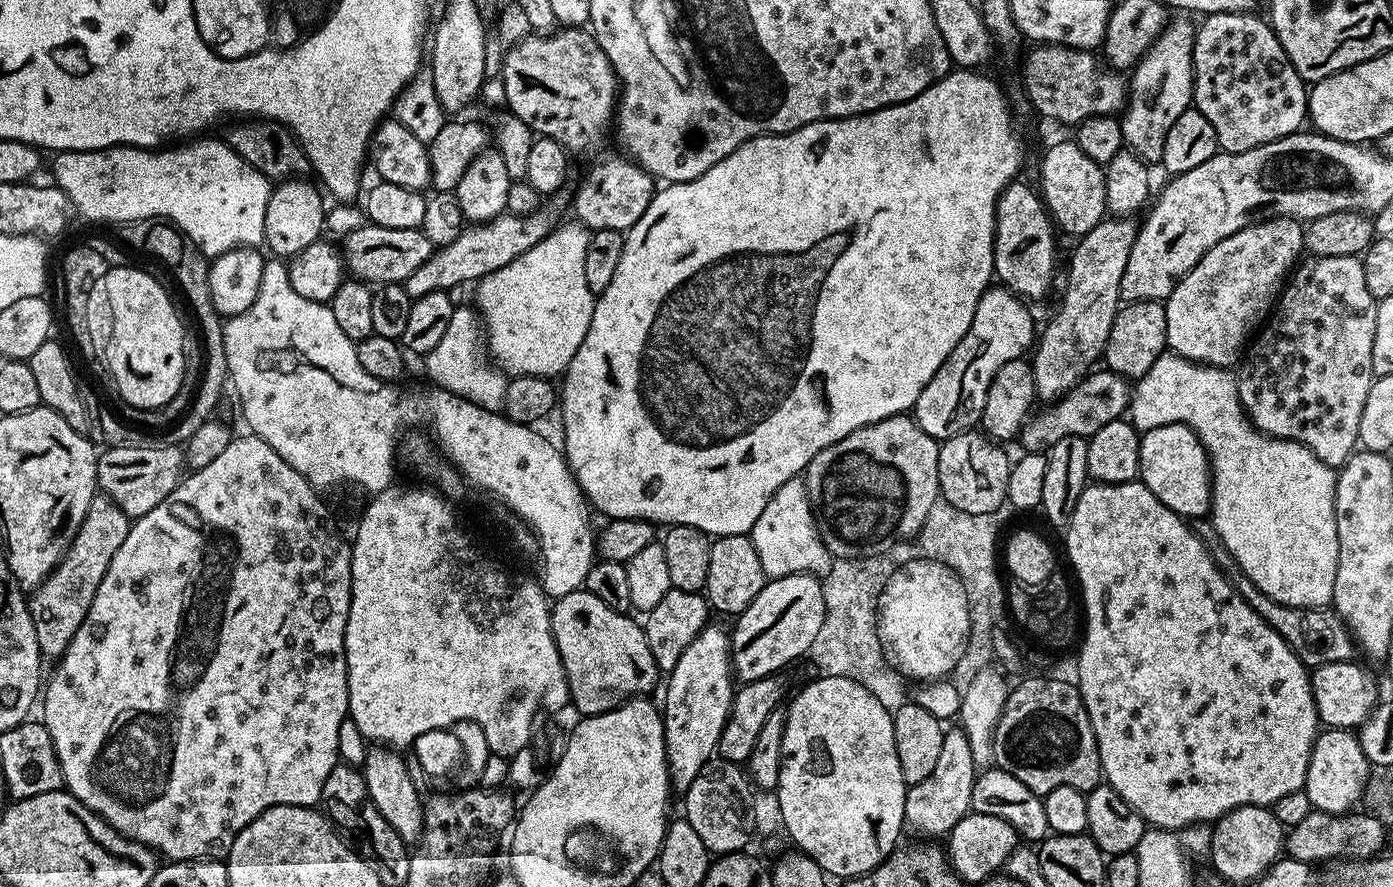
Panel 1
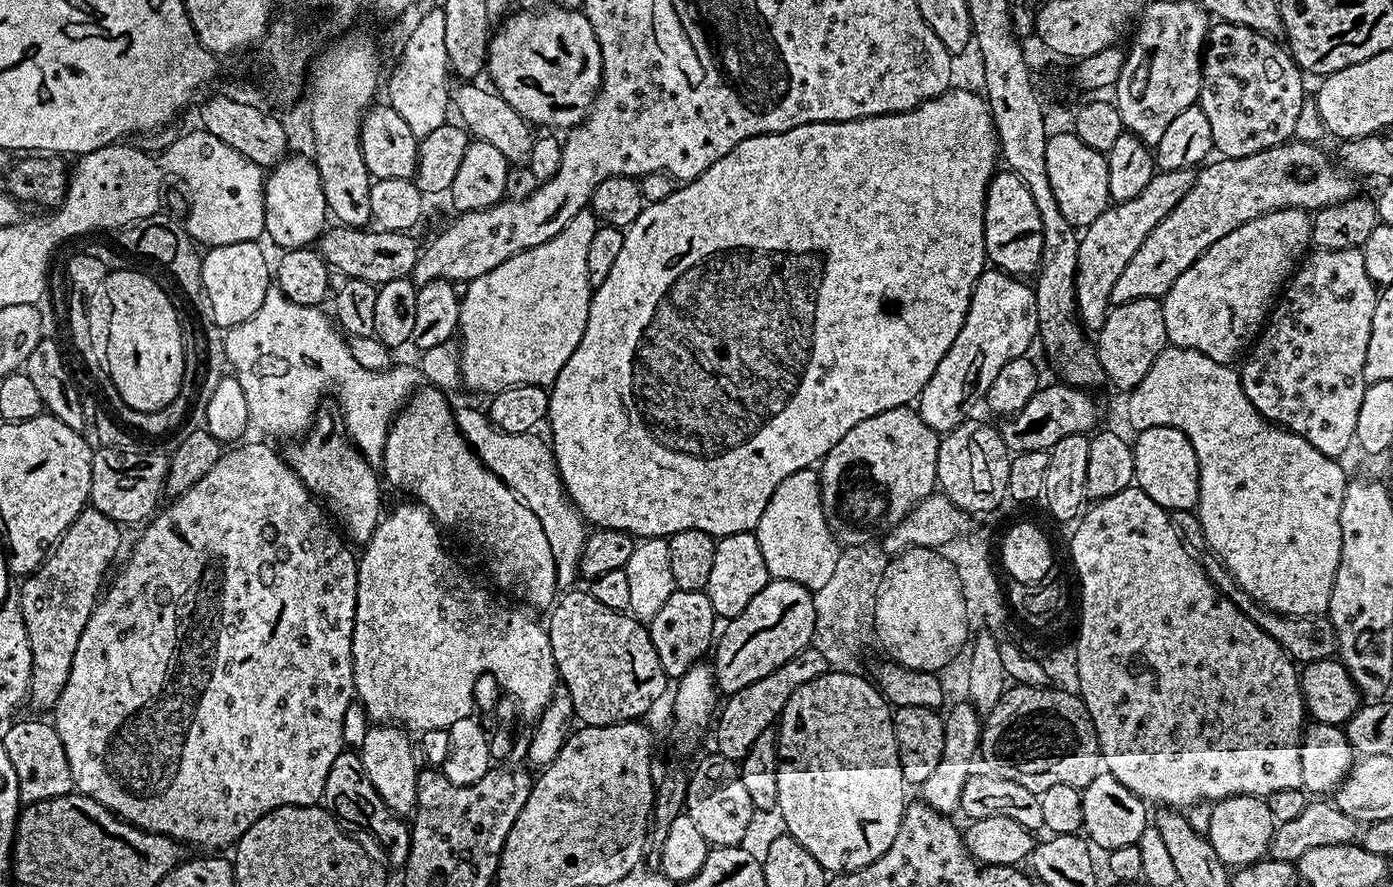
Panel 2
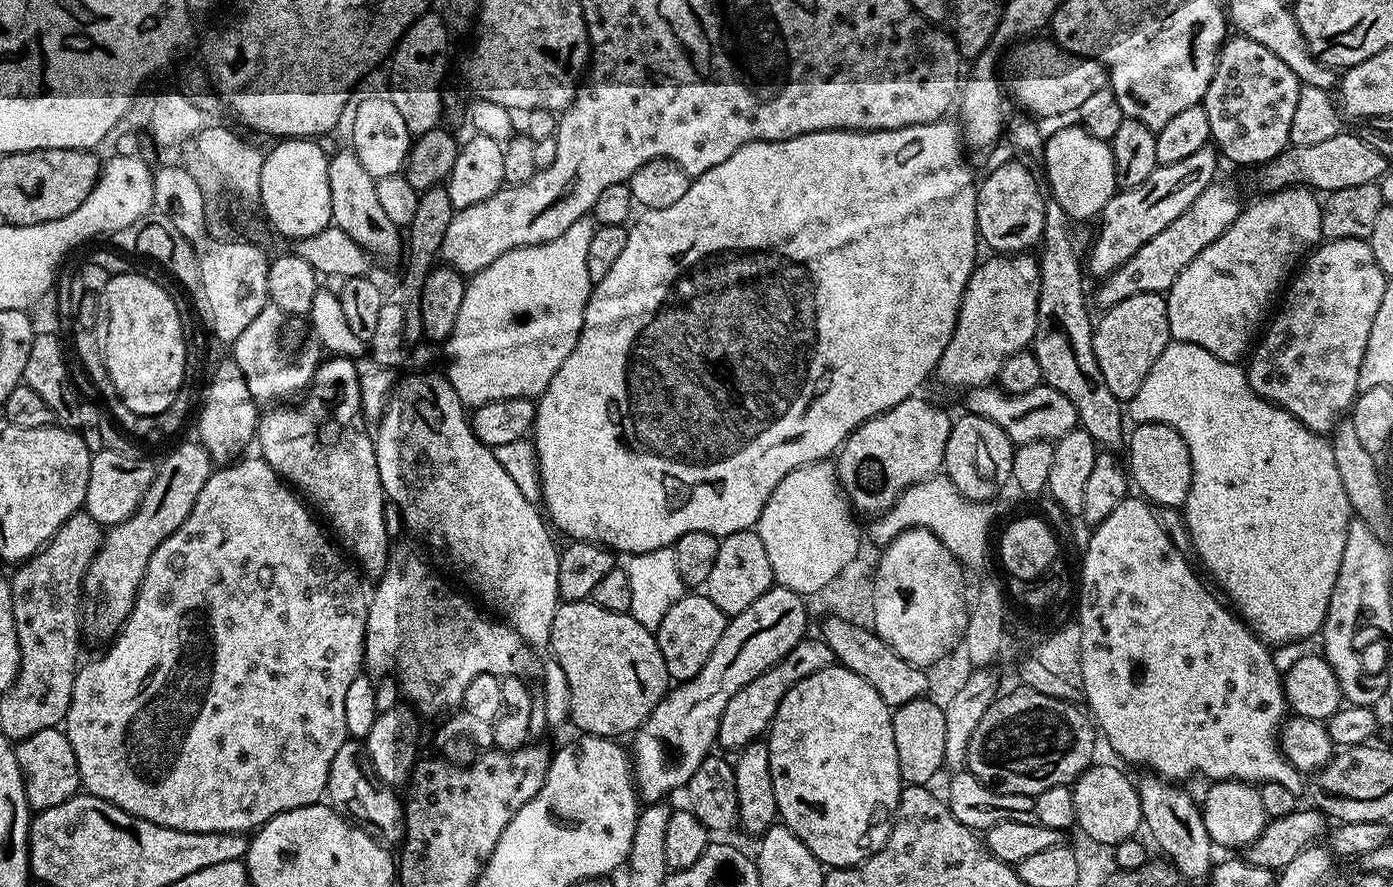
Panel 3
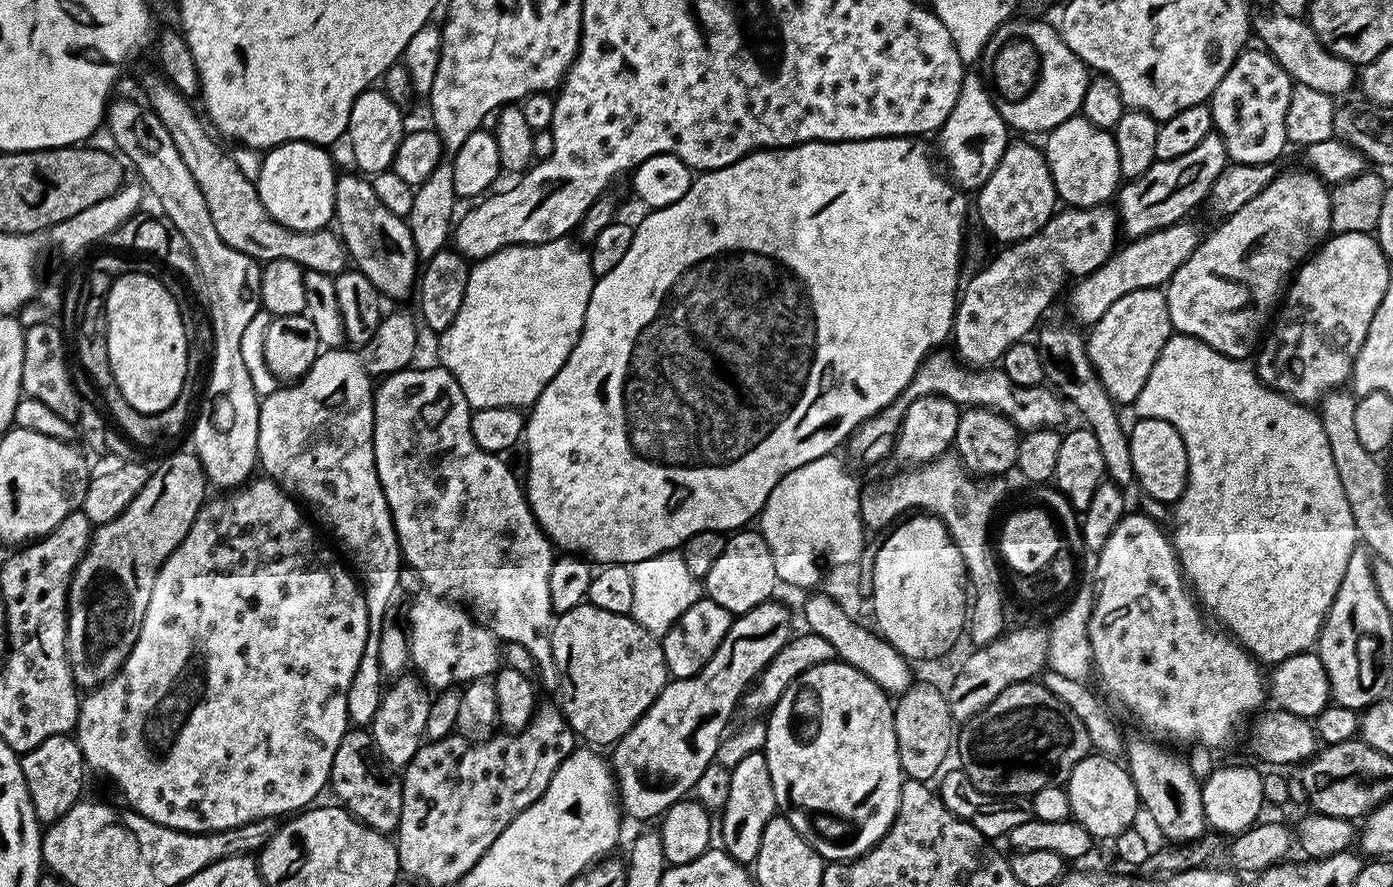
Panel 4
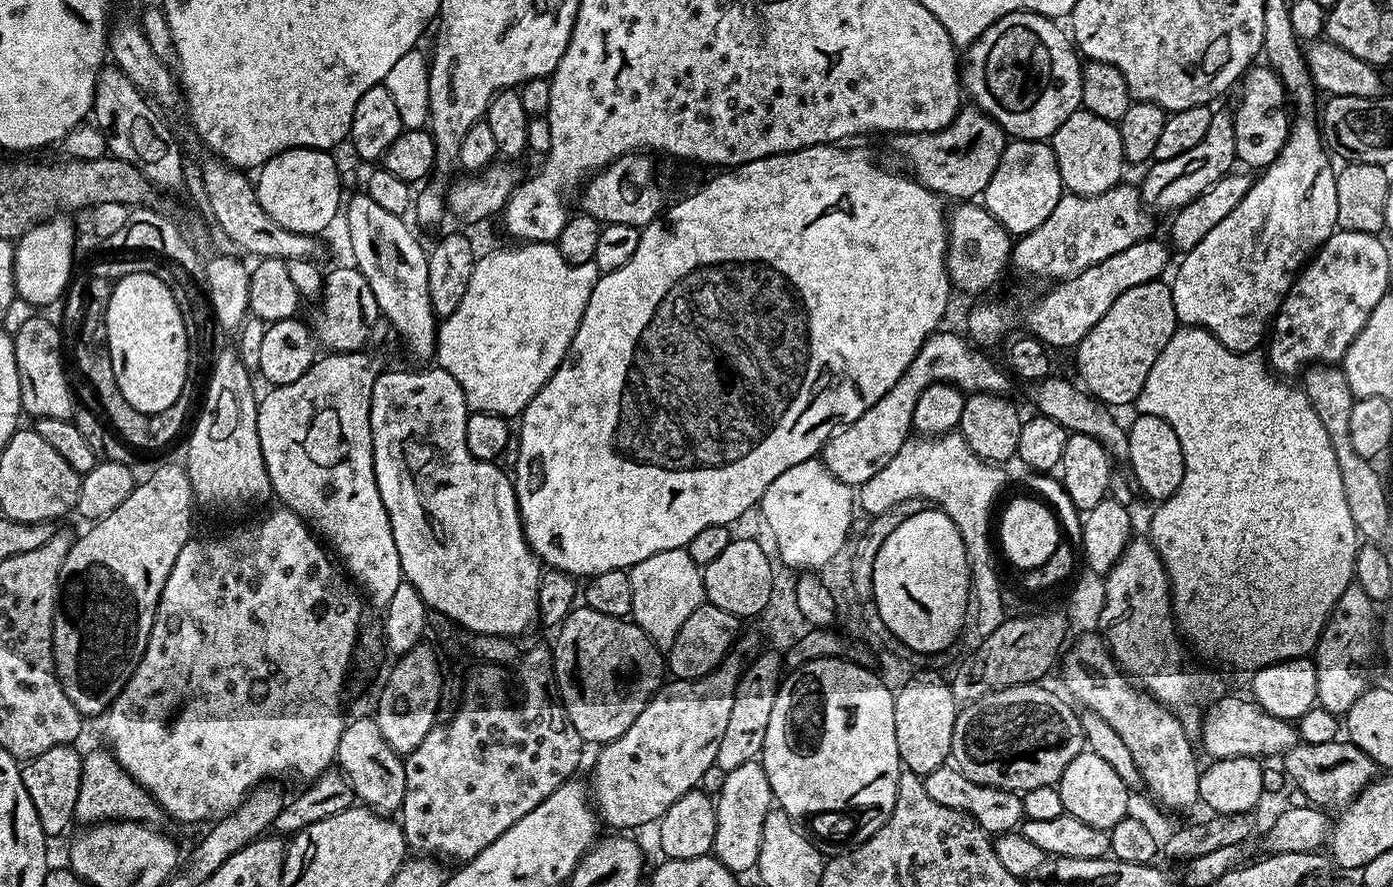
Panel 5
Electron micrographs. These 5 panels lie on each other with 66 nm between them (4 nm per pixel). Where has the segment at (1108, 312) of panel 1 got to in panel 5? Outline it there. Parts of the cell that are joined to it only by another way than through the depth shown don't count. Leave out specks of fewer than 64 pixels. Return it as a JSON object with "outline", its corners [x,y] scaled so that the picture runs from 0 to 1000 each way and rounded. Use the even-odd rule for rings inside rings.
{"outline":[[[875,124],[871,125],[869,133],[869,147],[866,147],[866,156],[863,156],[863,160],[860,160],[860,165],[851,169],[851,174],[846,174],[846,178],[830,180],[823,191],[825,194],[822,196],[821,204],[817,207],[818,224],[822,236],[826,237],[828,240],[844,240],[845,237],[851,234],[855,225],[863,220],[872,205],[882,197],[887,184],[885,132],[882,127],[881,131],[880,127],[875,126]]]}

